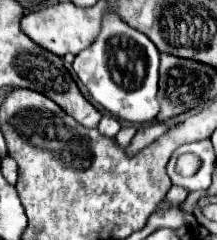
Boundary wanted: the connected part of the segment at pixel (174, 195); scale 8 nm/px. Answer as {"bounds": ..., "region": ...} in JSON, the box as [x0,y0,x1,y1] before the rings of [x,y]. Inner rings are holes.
{"bounds":[160,184,188,208],"region":[[[174,184],[172,190],[170,190],[168,196],[166,196],[166,202],[164,202],[160,208],[172,208],[172,206],[184,202],[186,196],[188,196],[188,190],[184,190],[184,186],[176,186],[176,184]]]}

